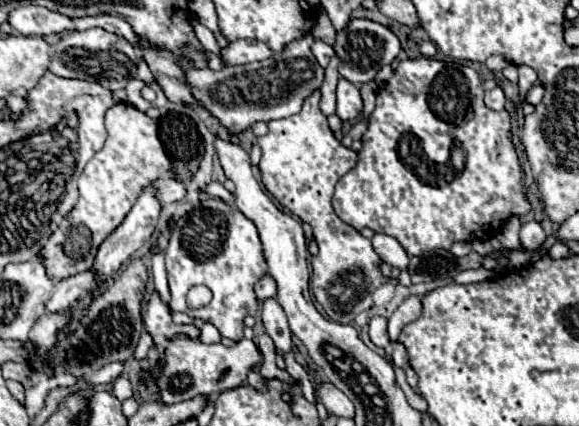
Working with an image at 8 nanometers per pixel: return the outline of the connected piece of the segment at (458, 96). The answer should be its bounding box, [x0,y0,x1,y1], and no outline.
[332,56,532,258]

